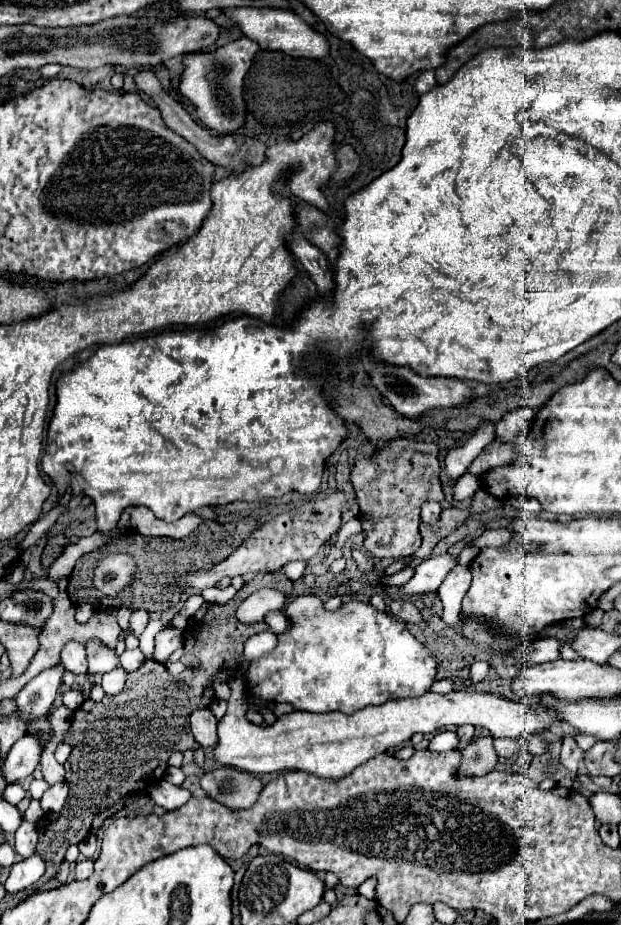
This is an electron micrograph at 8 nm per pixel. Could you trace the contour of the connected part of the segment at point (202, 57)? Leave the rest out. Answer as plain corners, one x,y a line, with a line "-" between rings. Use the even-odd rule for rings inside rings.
247,36
237,38
213,52
197,52
185,56
185,70
181,74
179,90
185,98
195,104
195,114
201,124
207,128
227,134
243,126
245,122
245,102
243,102
243,76
247,74
253,56
261,50
261,46

